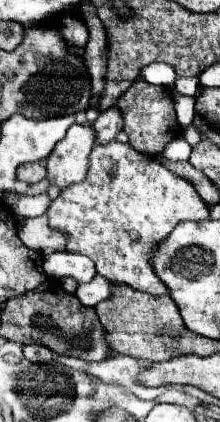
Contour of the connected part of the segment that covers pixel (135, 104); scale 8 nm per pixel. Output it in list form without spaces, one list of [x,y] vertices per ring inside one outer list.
[[[142,76],[116,100],[114,104],[124,118],[124,132],[128,134],[128,144],[136,148],[142,154],[148,156],[160,156],[166,144],[178,134],[182,134],[182,126],[176,120],[174,102],[172,102],[172,90],[164,86],[152,86]]]

